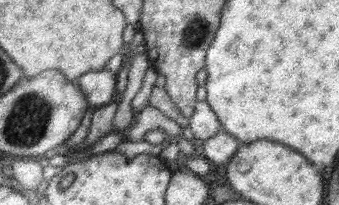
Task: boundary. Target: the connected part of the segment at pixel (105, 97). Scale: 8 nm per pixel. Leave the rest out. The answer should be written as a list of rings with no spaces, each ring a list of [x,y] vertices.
[[[110,70],[87,72],[81,76],[78,84],[84,90],[84,96],[92,109],[111,103],[116,95],[116,76]]]

